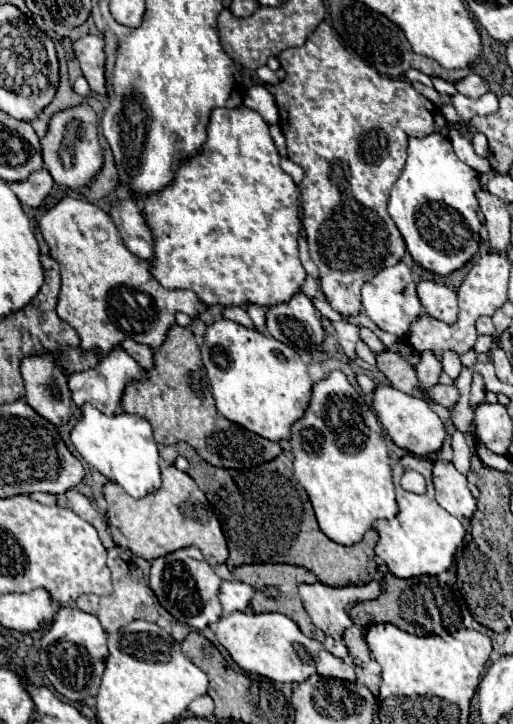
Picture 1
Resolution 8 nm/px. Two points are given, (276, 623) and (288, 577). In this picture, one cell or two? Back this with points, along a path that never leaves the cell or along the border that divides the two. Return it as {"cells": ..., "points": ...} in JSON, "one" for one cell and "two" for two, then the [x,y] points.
{"cells":"two","points":[[250,611],[252,613],[285,614],[285,616],[288,616],[299,626],[305,636],[321,644]]}

